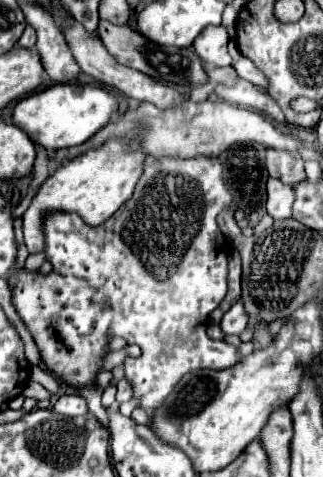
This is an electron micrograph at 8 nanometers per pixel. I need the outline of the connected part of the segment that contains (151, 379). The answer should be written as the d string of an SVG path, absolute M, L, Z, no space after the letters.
M199 155L199 157L191 157L191 159L177 159L177 157L149 157L145 161L145 175L141 177L141 181L137 183L137 189L133 193L133 197L105 223L97 225L97 227L91 227L87 223L83 223L83 219L79 219L77 213L65 213L65 211L51 211L51 213L45 213L43 215L43 235L45 235L45 259L53 265L53 273L59 273L59 275L73 275L77 279L85 279L89 285L95 285L95 287L103 287L103 299L109 307L109 317L111 317L111 323L109 323L109 329L107 329L107 335L109 337L123 337L127 341L127 345L139 345L141 347L141 357L127 357L123 361L125 365L125 379L129 381L129 385L133 387L133 397L139 401L137 407L149 411L149 413L155 413L163 407L165 399L169 397L169 393L173 391L173 387L177 385L177 381L181 381L181 377L189 371L195 371L195 369L215 369L215 371L223 371L223 369L229 369L233 365L237 365L243 355L239 353L237 347L225 343L225 341L217 341L217 339L211 339L207 335L207 319L211 315L213 309L217 309L217 305L223 301L225 293L227 293L227 253L229 253L229 241L223 239L223 233L217 225L217 215L223 211L223 209L229 209L229 211L235 211L235 203L233 203L233 195L223 179L223 163L217 159L217 157L205 157L205 155Z

